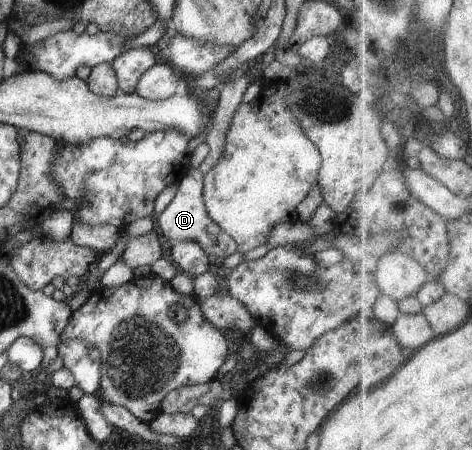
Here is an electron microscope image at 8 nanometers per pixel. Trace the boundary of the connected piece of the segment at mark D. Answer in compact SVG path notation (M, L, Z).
M189 168L177 183L177 192L170 204L159 214L157 226L161 234L174 241L193 241L199 244L209 258L225 258L238 251L237 243L207 214L203 200L204 174Z

